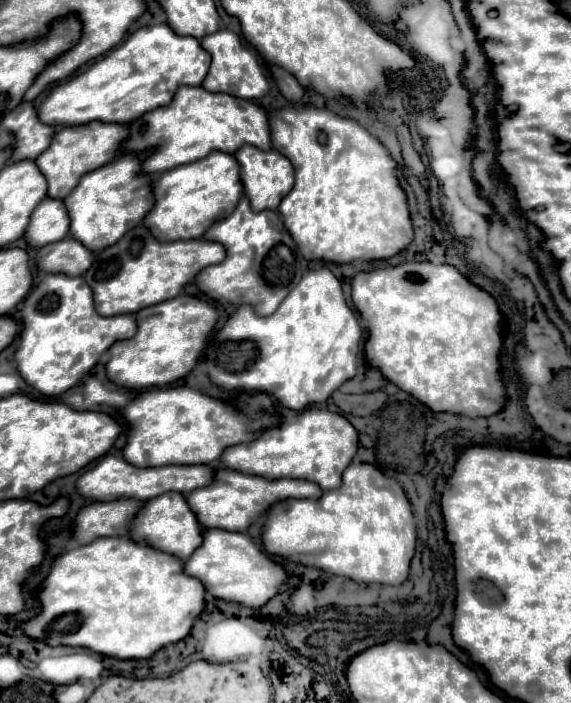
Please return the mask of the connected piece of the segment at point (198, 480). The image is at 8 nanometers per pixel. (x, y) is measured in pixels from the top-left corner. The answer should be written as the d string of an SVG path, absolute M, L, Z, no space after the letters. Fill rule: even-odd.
M103 455L99 463L85 471L77 481L75 489L81 497L93 499L93 501L117 501L117 499L137 499L145 501L145 497L157 497L167 491L177 493L191 493L193 489L199 489L209 481L209 469L207 465L165 465L157 469L137 469L135 465L129 465L123 457L115 455Z

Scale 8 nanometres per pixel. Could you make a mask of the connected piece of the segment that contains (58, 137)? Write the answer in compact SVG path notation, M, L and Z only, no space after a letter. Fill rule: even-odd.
M97 121L81 127L63 127L53 135L51 145L35 159L37 169L47 179L47 197L61 199L73 185L77 185L77 177L99 169L101 165L113 159L113 145L121 141L121 133L125 133L125 125L101 125Z

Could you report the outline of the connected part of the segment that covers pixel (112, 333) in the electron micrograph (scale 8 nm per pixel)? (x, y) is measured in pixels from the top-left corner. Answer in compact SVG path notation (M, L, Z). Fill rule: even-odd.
M45 275L25 297L21 321L23 327L13 361L25 383L43 395L59 395L71 389L93 369L113 341L129 339L137 329L133 315L101 317L93 309L93 293L85 279L69 275Z

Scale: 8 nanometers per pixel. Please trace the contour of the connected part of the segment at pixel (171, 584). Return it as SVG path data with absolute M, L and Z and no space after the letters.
M99 537L53 559L49 573L37 591L41 609L35 617L21 621L19 627L31 639L45 641L51 647L71 645L117 659L147 659L161 647L177 643L189 635L193 621L203 611L203 595L205 589L201 589L201 581L185 577L177 557L157 553L157 549L149 549L145 545L133 545L129 537Z

